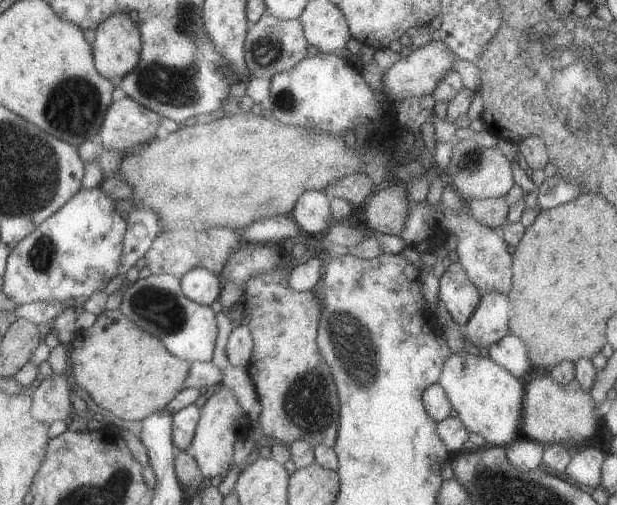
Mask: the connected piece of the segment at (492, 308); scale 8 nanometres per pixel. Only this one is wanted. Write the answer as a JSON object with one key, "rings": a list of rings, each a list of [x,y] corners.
{"rings":[[[485,293],[480,295],[480,301],[476,309],[471,313],[465,326],[463,326],[463,336],[473,344],[477,349],[480,346],[485,348],[493,345],[494,342],[501,340],[508,333],[509,308],[511,302],[508,297],[501,293]]]}

